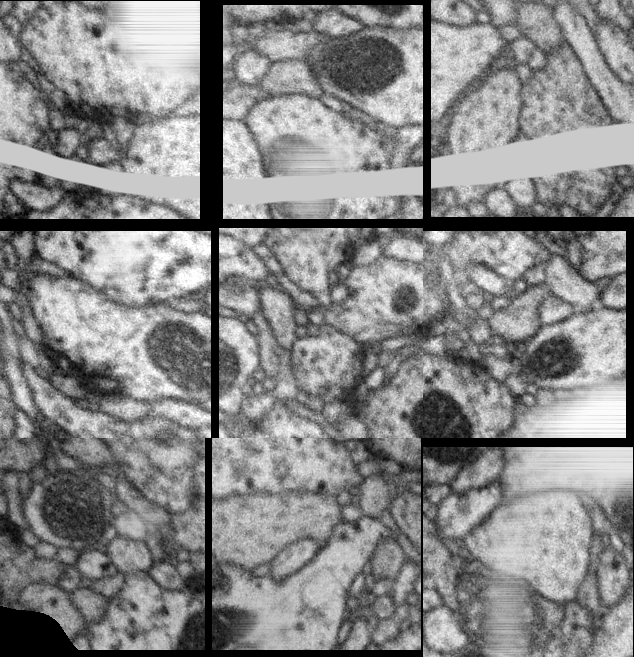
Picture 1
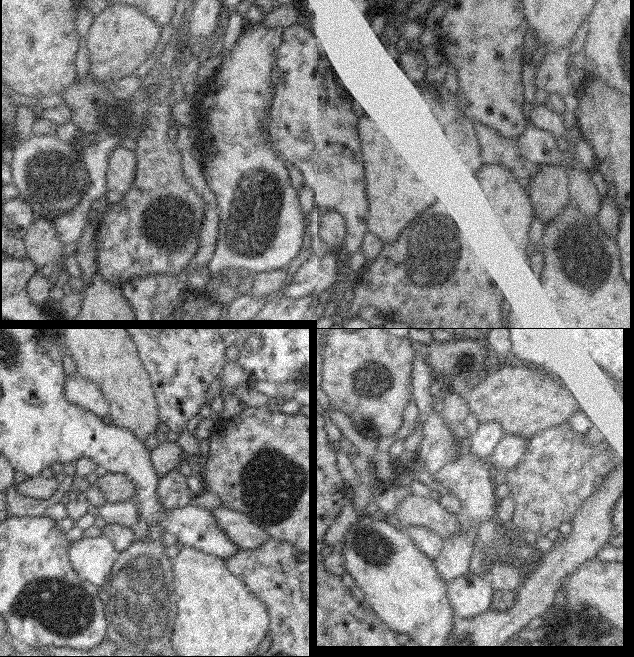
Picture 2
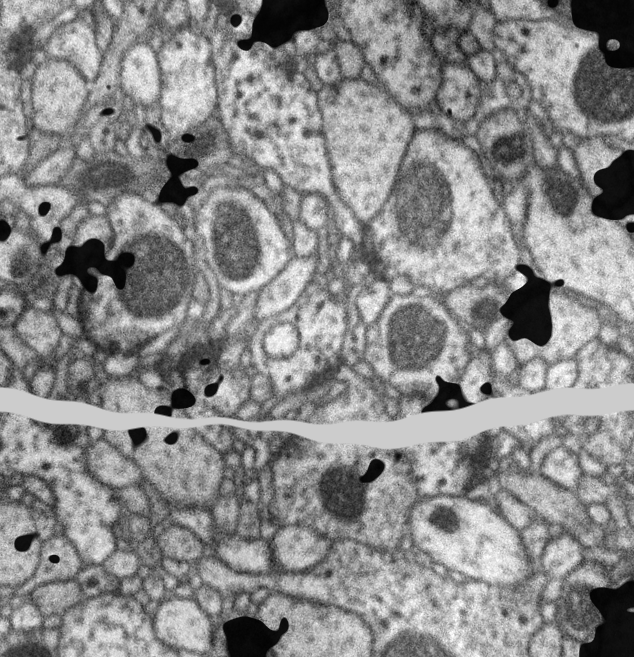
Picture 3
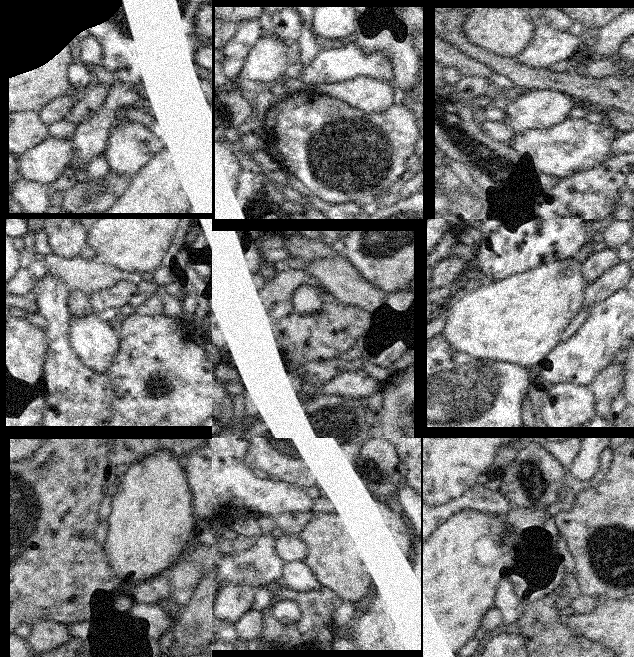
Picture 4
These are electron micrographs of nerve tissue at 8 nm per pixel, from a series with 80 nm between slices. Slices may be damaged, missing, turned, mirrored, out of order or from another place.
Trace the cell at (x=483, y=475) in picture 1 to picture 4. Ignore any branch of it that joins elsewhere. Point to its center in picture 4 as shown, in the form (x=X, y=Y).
(x=94, y=342)

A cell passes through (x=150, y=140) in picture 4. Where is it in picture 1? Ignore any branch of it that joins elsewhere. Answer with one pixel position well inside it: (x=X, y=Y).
(x=294, y=557)

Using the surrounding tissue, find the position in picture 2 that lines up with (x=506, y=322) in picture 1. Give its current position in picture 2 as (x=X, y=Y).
(x=395, y=497)

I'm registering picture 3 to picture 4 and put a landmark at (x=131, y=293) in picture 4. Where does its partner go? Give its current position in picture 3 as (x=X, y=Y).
(x=249, y=495)

